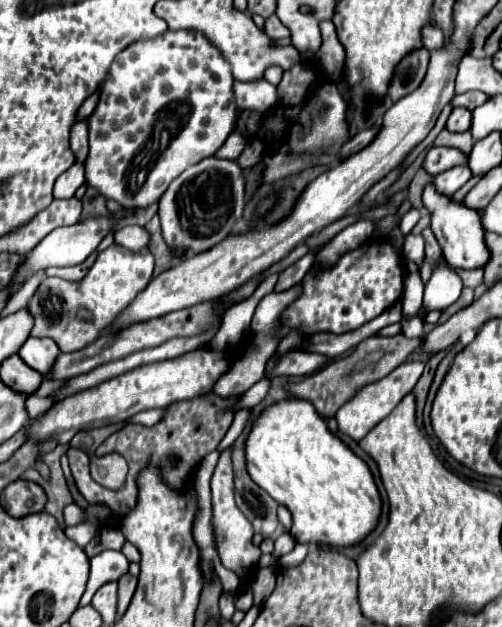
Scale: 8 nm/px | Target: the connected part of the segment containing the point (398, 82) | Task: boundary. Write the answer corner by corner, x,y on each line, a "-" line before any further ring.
424,47
414,49
400,59
400,63
396,65
394,75
390,79
390,85
388,85
392,103
396,103
398,99
404,97
406,87
418,87
420,85
420,81
426,75
428,61
430,61
430,53

